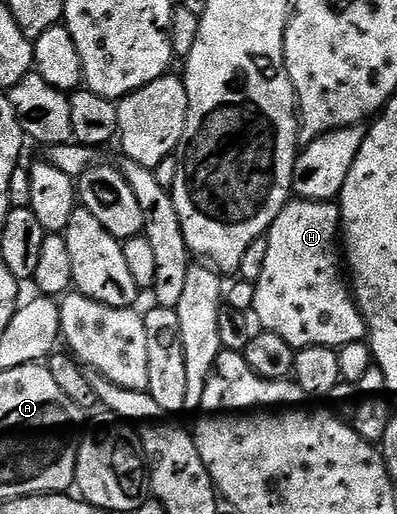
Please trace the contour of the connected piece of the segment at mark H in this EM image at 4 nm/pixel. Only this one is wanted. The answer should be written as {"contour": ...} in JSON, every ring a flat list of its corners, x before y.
{"contour":[[294,198,283,206,265,235,268,254,264,257,264,270,260,270,260,278,253,281,252,316,261,331,280,334,280,338,284,338,284,342,291,344,295,350,310,344,340,349,352,342,367,339,366,319,362,317,358,303,354,300,344,271,344,260,340,255,341,222,342,209,337,203]]}

